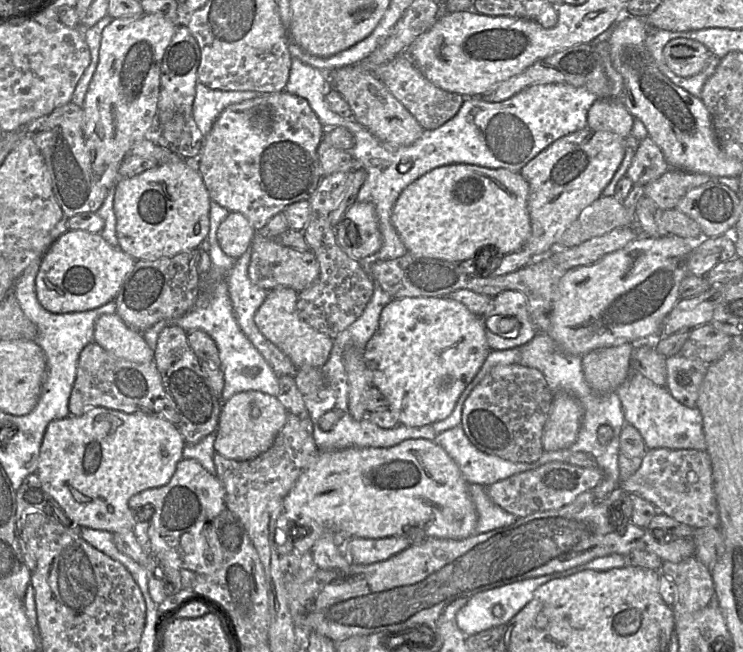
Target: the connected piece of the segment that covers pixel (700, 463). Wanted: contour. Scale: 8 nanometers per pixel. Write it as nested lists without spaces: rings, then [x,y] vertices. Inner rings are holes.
[[[647,449],[639,469],[618,486],[628,494],[637,494],[653,504],[659,513],[694,529],[718,528],[720,523],[713,488],[712,465],[706,451],[695,449]]]

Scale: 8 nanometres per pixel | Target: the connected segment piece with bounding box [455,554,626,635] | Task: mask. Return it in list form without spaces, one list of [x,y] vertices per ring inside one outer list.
[[[611,554],[596,558],[590,562],[563,572],[557,572],[535,578],[528,578],[477,593],[473,595],[469,601],[457,612],[455,623],[457,624],[458,628],[467,635],[474,635],[494,627],[503,627],[532,600],[534,592],[539,586],[551,580],[564,578],[583,570],[607,571],[622,568],[625,565],[623,555]]]

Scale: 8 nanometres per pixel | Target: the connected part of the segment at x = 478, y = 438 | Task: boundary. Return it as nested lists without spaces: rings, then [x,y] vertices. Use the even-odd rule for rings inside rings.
[[[518,363],[493,367],[464,402],[461,426],[480,451],[511,462],[532,463],[544,452],[542,434],[554,392],[536,368]]]

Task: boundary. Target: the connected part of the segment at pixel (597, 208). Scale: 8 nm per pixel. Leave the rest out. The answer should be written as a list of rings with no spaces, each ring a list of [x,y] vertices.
[[[600,196],[596,201],[582,210],[578,218],[561,234],[556,242],[557,247],[580,245],[591,238],[604,235],[622,226],[635,225],[635,215],[630,214],[624,203],[615,196]]]

